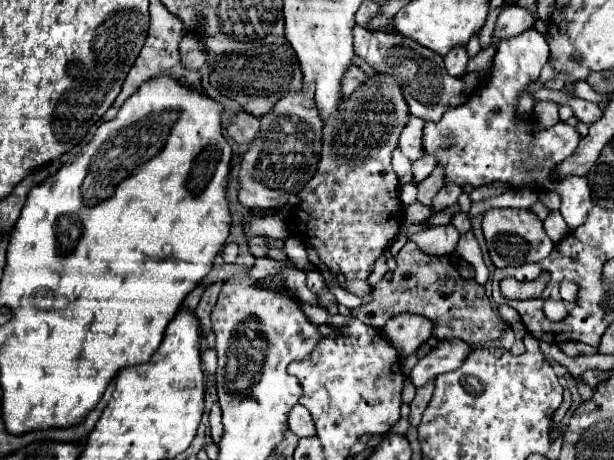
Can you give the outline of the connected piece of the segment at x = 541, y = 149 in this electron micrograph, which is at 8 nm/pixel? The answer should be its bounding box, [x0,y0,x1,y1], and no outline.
[422,28,594,230]

